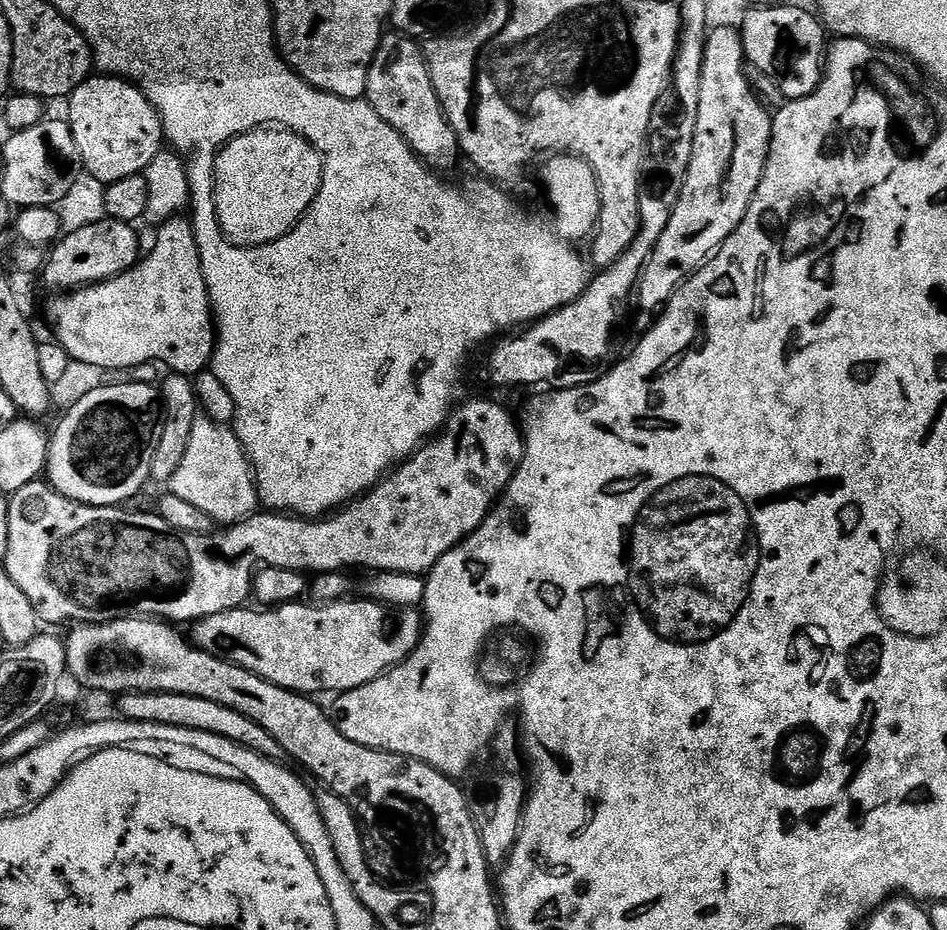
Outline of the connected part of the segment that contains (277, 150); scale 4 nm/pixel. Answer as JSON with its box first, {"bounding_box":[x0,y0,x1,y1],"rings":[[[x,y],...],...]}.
{"bounding_box":[209,124,320,250],"rings":[[[276,124],[272,128],[254,128],[236,134],[233,139],[221,142],[213,148],[212,189],[209,191],[211,214],[215,215],[216,229],[224,244],[238,250],[258,250],[286,234],[294,234],[296,221],[306,218],[312,210],[312,196],[318,188],[320,162],[316,154],[306,146],[303,132],[290,124]]]}

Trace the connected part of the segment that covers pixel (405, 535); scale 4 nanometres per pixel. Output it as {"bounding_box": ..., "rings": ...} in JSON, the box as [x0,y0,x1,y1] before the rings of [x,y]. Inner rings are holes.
{"bounding_box":[2,400,524,625],"rings":[[[468,400],[461,403],[449,415],[444,427],[435,433],[423,446],[416,449],[403,464],[392,469],[383,480],[379,480],[373,488],[368,489],[362,496],[348,501],[347,504],[335,509],[323,518],[305,518],[295,514],[285,514],[275,510],[260,510],[249,518],[225,527],[224,532],[213,531],[207,536],[179,532],[174,530],[159,514],[127,513],[120,506],[115,508],[95,508],[89,504],[79,504],[62,494],[58,494],[51,484],[43,479],[30,482],[22,486],[22,490],[11,493],[10,506],[10,550],[6,550],[6,558],[2,561],[3,568],[8,571],[14,583],[25,592],[26,598],[34,602],[34,610],[45,625],[60,624],[63,620],[72,620],[76,624],[105,624],[111,620],[126,620],[129,618],[155,618],[165,622],[180,622],[188,620],[195,622],[210,614],[222,614],[231,608],[241,607],[246,598],[253,595],[253,577],[262,568],[280,567],[282,570],[298,571],[303,574],[343,573],[346,568],[369,568],[369,573],[397,572],[398,574],[416,575],[423,577],[431,572],[434,565],[445,556],[450,549],[462,543],[474,530],[482,526],[482,522],[492,511],[497,500],[500,499],[516,467],[524,457],[524,437],[521,425],[503,408],[492,400]]]}

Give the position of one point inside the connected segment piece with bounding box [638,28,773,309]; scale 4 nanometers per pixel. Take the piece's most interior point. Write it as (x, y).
(734, 131)

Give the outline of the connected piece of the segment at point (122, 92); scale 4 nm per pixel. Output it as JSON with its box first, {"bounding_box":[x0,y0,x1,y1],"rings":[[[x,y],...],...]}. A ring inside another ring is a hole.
{"bounding_box":[66,74,165,186],"rings":[[[93,74],[72,91],[66,104],[66,119],[74,134],[74,142],[78,142],[83,171],[105,186],[122,178],[141,175],[165,147],[164,124],[160,115],[139,87],[128,80]]]}

